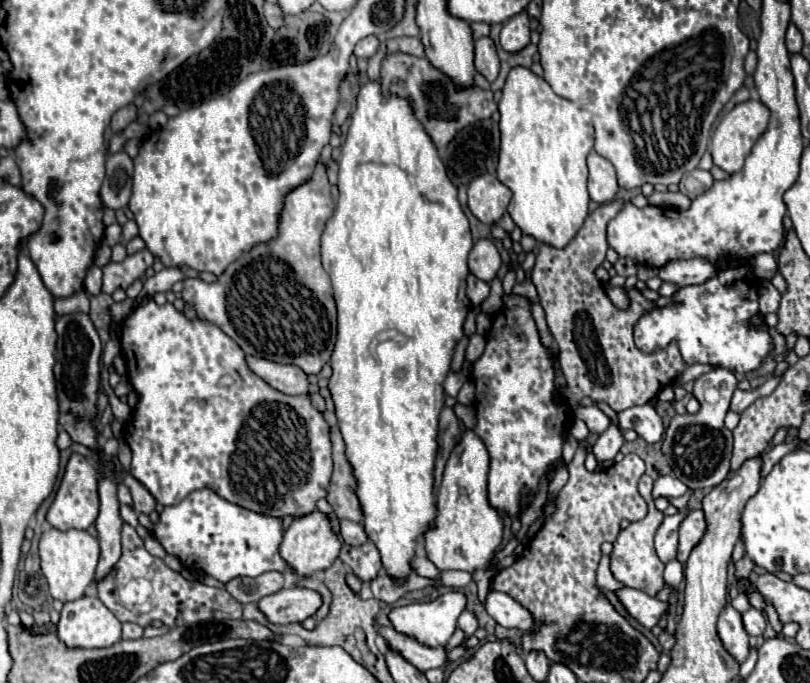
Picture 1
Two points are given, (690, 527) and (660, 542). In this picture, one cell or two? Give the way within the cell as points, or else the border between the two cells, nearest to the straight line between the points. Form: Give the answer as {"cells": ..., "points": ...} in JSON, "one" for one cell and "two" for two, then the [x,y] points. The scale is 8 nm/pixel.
{"cells":"two","points":[[676,559],[679,549],[679,526],[681,525],[681,522],[683,522],[684,517],[687,517],[688,513],[691,513],[691,510]]}

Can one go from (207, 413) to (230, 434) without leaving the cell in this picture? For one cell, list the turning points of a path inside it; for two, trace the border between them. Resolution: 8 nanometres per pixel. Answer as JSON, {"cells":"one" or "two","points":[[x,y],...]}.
{"cells":"one","points":[[229,434]]}

